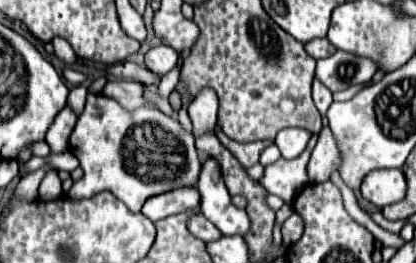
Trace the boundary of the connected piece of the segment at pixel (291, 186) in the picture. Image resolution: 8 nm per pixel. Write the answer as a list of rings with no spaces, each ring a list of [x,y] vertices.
[[[318,134],[310,138],[307,149],[297,159],[279,159],[277,163],[265,167],[265,175],[261,179],[263,187],[285,199],[285,203],[291,203],[291,195],[295,197],[305,185],[307,185],[307,161],[318,140]]]

